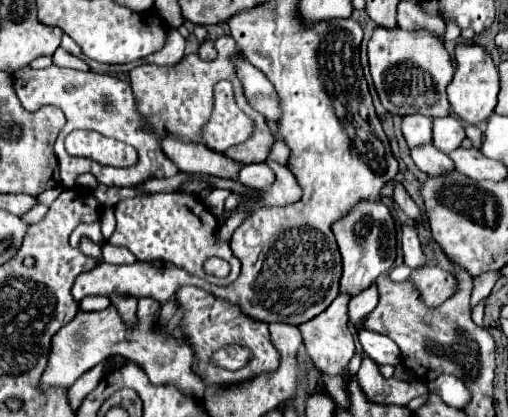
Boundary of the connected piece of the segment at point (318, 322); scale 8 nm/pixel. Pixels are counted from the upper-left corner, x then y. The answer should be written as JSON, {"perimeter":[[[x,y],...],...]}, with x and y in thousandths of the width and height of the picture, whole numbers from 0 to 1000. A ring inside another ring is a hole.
{"perimeter":[[[683,703],[663,707],[663,717],[648,731],[648,741],[640,741],[628,760],[589,779],[589,789],[596,799],[596,818],[604,827],[604,847],[608,847],[608,856],[616,861],[616,871],[624,875],[624,885],[632,894],[663,899],[663,894],[671,894],[683,880],[687,861],[695,856],[699,823],[695,823],[695,803],[691,803],[691,794],[683,784],[683,770],[687,770],[683,727],[687,727],[687,717],[691,712]]]}

